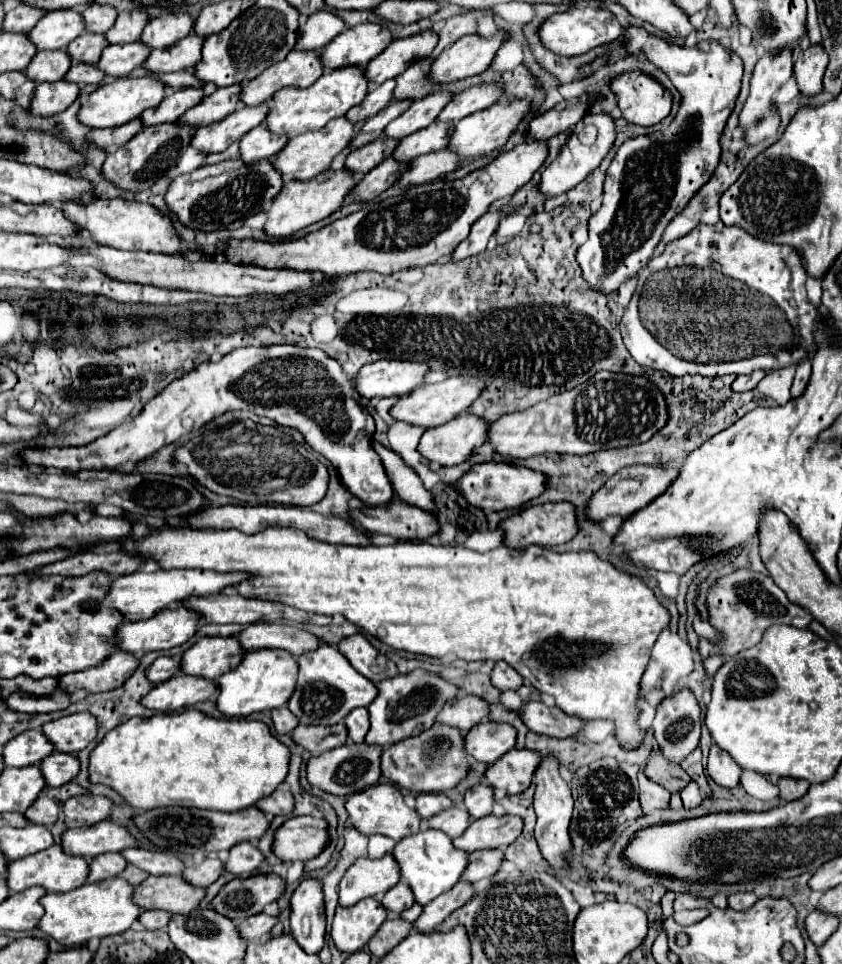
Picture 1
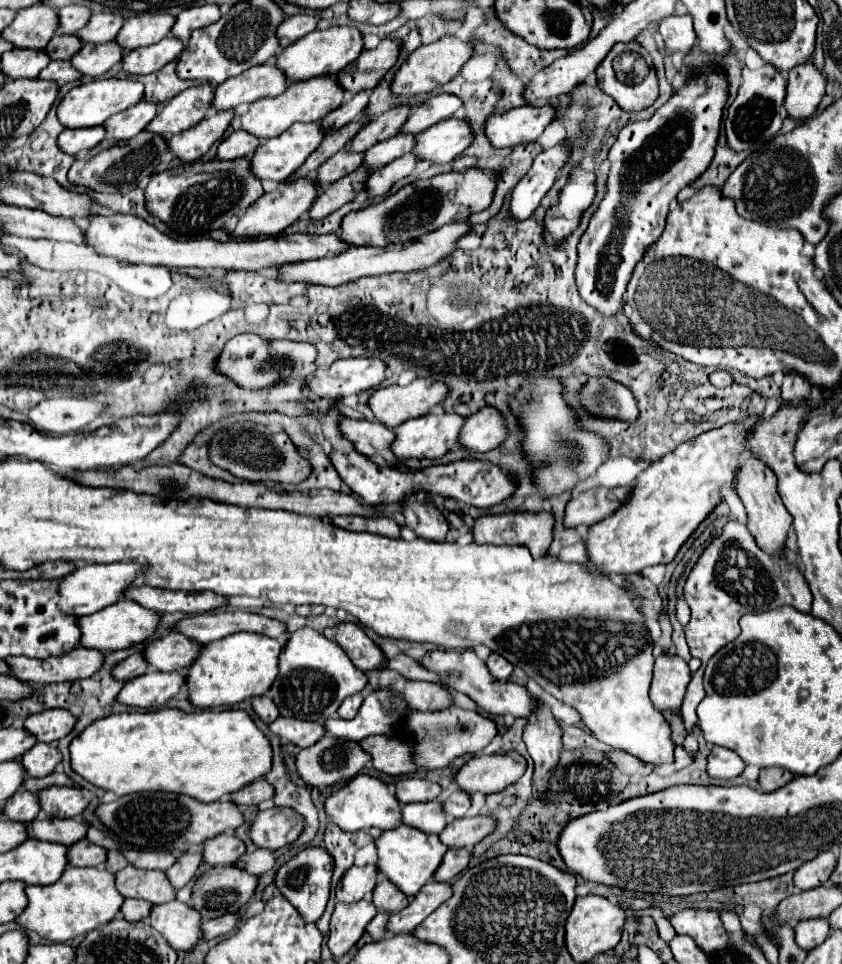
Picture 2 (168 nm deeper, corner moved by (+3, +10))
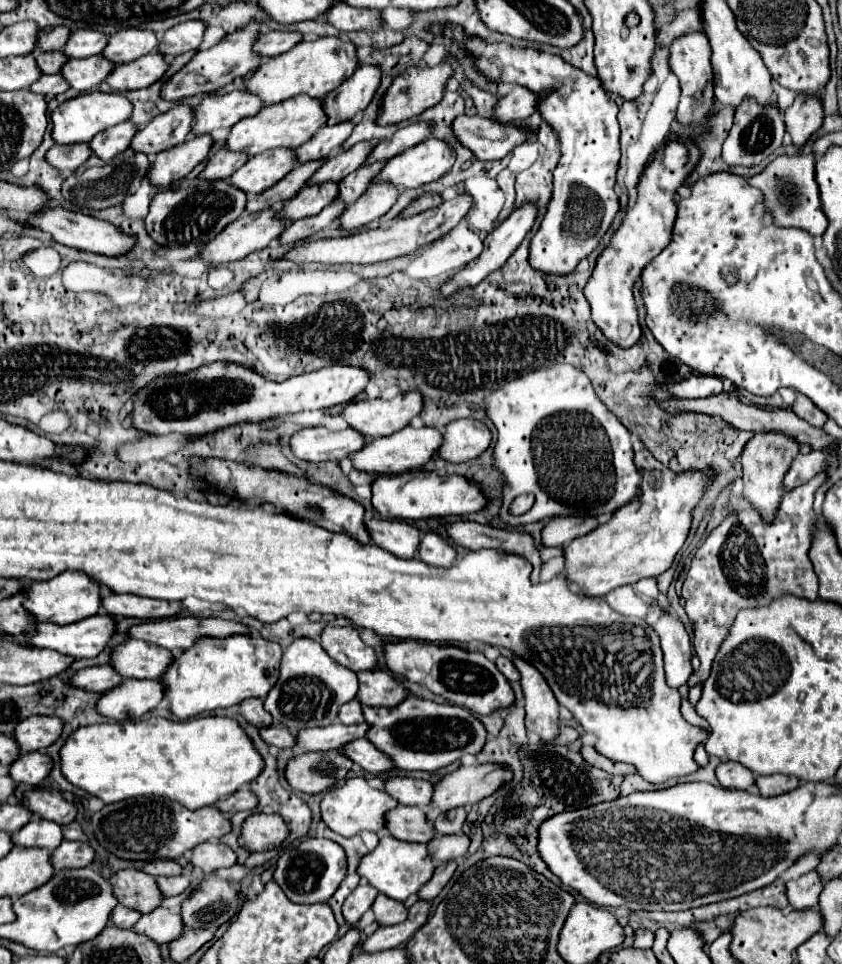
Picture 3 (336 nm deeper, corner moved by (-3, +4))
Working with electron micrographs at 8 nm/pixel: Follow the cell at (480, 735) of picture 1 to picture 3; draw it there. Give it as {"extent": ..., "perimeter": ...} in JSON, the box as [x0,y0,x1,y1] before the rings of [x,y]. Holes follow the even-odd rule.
{"extent":[365,696,487,772],"perimeter":[[[411,696],[401,706],[395,708],[365,708],[365,720],[371,724],[371,730],[367,738],[387,756],[393,758],[395,766],[399,770],[423,770],[423,772],[435,772],[439,768],[445,768],[453,762],[457,762],[463,754],[479,754],[487,744],[487,730],[485,726],[467,710],[453,704],[437,704],[431,700],[423,700],[419,696]]]}

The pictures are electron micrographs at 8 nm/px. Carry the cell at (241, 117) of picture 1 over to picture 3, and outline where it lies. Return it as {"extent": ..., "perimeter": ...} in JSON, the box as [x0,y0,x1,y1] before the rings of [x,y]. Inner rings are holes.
{"extent":[149,134,213,186],"perimeter":[[[209,134],[191,136],[179,146],[159,152],[153,160],[153,170],[149,170],[151,182],[155,186],[169,186],[171,182],[187,176],[199,162],[209,156],[213,138]]]}

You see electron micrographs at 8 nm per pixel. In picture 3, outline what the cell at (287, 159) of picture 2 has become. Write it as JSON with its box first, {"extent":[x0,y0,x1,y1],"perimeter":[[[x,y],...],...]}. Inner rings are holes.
{"extent":[229,148,299,194],"perimeter":[[[293,148],[267,150],[265,154],[251,156],[247,164],[229,178],[229,182],[247,194],[261,194],[285,178],[297,164],[299,160]]]}

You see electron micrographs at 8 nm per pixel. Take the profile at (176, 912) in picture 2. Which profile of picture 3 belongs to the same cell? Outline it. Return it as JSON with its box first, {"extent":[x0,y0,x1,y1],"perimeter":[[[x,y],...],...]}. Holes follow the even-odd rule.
{"extent":[135,906,185,944],"perimeter":[[[161,906],[161,908],[153,910],[151,914],[141,916],[141,922],[137,922],[135,930],[139,930],[141,934],[147,934],[157,944],[169,944],[183,936],[185,924],[181,920],[181,914],[171,912]]]}

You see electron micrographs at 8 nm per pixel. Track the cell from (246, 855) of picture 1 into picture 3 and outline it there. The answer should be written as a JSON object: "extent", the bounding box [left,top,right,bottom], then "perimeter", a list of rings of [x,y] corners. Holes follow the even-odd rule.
{"extent":[193,842,237,874],"perimeter":[[[205,842],[193,848],[193,860],[205,874],[213,874],[219,868],[231,868],[237,862],[237,854],[223,842]]]}

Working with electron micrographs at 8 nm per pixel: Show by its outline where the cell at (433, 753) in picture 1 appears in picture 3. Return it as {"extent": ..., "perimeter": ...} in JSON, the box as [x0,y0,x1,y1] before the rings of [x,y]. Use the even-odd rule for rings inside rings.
{"extent":[341,738,395,776],"perimeter":[[[367,738],[361,740],[353,740],[349,742],[349,746],[341,748],[343,754],[347,754],[353,762],[357,762],[365,772],[369,774],[385,774],[385,776],[393,776],[395,774],[395,764],[393,760],[383,754],[381,750],[377,750]]]}

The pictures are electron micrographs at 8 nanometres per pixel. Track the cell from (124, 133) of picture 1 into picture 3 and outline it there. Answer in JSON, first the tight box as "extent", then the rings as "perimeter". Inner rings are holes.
{"extent":[45,144,91,172],"perimeter":[[[55,144],[49,154],[45,156],[49,160],[51,166],[55,166],[61,172],[71,172],[77,170],[87,158],[91,156],[91,148],[89,144],[73,144],[73,146],[61,146]]]}

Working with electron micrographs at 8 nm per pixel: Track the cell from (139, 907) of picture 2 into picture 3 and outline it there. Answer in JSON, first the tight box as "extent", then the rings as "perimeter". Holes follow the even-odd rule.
{"extent":[111,904,141,928],"perimeter":[[[119,904],[119,906],[113,910],[111,922],[113,922],[115,926],[121,926],[121,928],[133,928],[139,918],[141,918],[141,914],[139,914],[137,910],[131,910],[131,908],[125,908],[125,906]]]}

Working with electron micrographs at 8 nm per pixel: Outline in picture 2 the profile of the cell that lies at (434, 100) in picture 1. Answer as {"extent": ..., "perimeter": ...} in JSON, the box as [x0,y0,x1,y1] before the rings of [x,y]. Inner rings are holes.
{"extent":[349,106,409,152],"perimeter":[[[397,106],[397,108],[391,108],[389,112],[377,116],[375,120],[371,120],[367,126],[363,126],[359,130],[359,136],[355,136],[355,140],[351,140],[349,150],[351,152],[367,152],[377,142],[397,136],[395,132],[399,132],[399,128],[405,124],[407,116],[409,116],[407,106]]]}

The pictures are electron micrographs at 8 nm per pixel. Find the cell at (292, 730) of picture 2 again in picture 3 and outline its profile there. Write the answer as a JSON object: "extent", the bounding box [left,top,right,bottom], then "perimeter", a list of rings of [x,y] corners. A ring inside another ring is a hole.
{"extent":[261,724,297,748],"perimeter":[[[271,724],[269,728],[261,730],[261,738],[265,742],[269,742],[269,746],[277,746],[277,748],[295,748],[297,746],[297,736],[281,724]]]}

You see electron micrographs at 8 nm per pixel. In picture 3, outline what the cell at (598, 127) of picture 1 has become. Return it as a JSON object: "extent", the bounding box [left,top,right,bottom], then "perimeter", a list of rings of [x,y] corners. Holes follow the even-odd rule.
{"extent":[439,202,537,296],"perimeter":[[[525,202],[523,206],[515,208],[507,220],[503,220],[493,232],[487,234],[487,238],[485,238],[485,242],[483,242],[485,248],[483,248],[481,256],[475,258],[467,268],[463,268],[461,272],[457,272],[447,284],[443,284],[439,294],[441,294],[441,296],[449,296],[449,294],[453,294],[453,292],[457,292],[457,290],[461,290],[461,288],[465,288],[465,286],[475,286],[475,284],[479,284],[485,276],[489,276],[493,270],[497,270],[501,264],[505,264],[505,260],[513,254],[513,250],[517,250],[517,246],[521,244],[521,240],[525,238],[525,234],[533,228],[535,218],[537,218],[537,206],[535,206],[533,202]]]}

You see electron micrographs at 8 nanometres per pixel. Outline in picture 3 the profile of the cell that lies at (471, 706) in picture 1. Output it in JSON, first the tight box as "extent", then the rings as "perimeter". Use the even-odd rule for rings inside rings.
{"extent":[357,670,409,706],"perimeter":[[[367,670],[357,674],[359,676],[359,694],[363,706],[397,706],[405,698],[409,698],[409,690],[399,682],[391,672],[385,670]]]}

